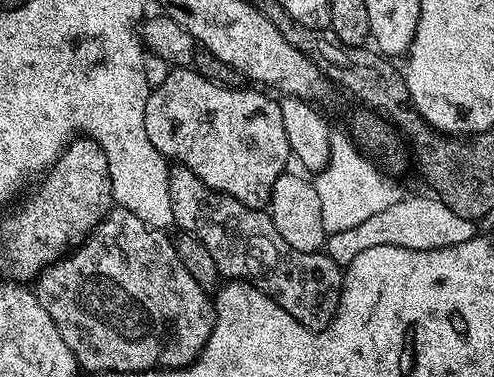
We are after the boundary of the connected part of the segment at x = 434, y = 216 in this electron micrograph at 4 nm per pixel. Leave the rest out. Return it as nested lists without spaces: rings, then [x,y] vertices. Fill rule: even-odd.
[[[416,196],[406,199],[404,202],[395,200],[383,212],[376,212],[375,215],[368,216],[362,224],[345,232],[329,235],[326,240],[327,253],[332,256],[339,256],[338,254],[353,256],[367,248],[378,247],[386,242],[394,247],[412,248],[414,251],[430,251],[466,243],[474,238],[478,227],[473,219],[457,215],[452,208],[448,208],[437,197],[429,197]]]

